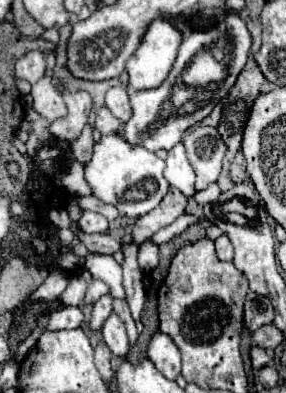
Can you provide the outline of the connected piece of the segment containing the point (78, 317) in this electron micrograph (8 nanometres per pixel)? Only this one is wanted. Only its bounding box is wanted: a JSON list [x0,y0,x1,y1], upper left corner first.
[44,306,84,332]

